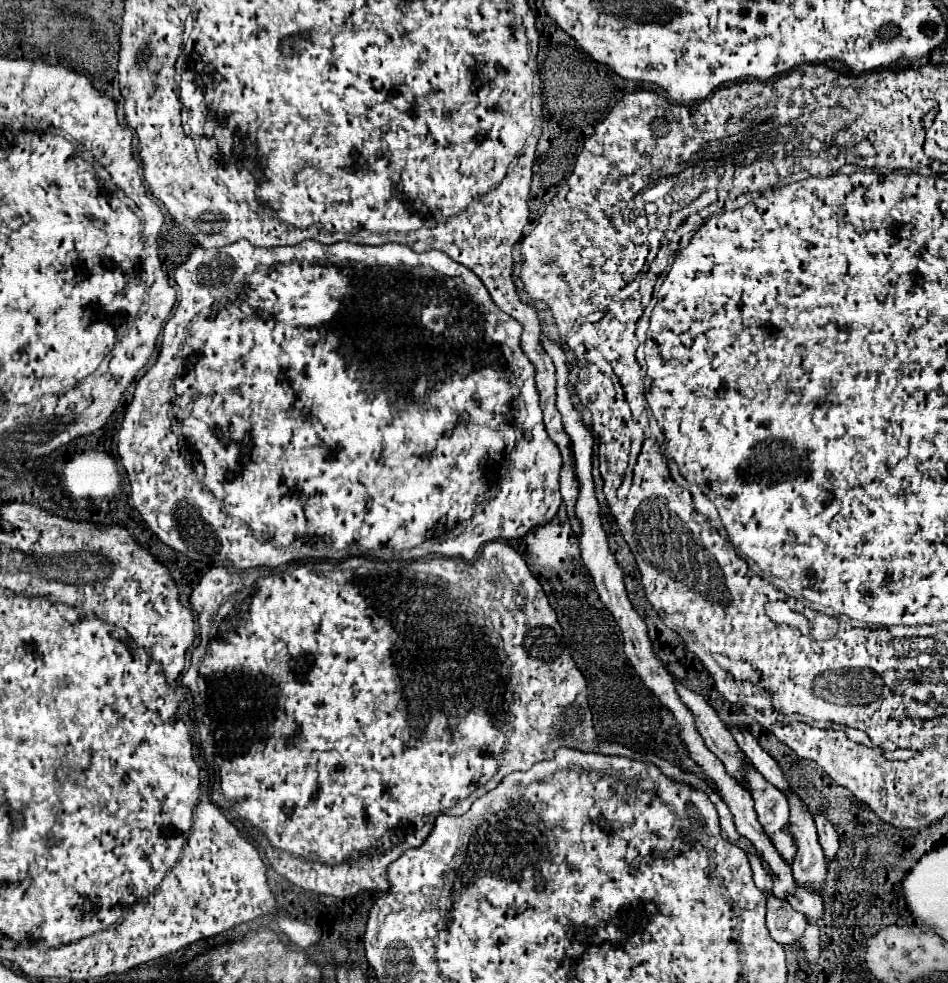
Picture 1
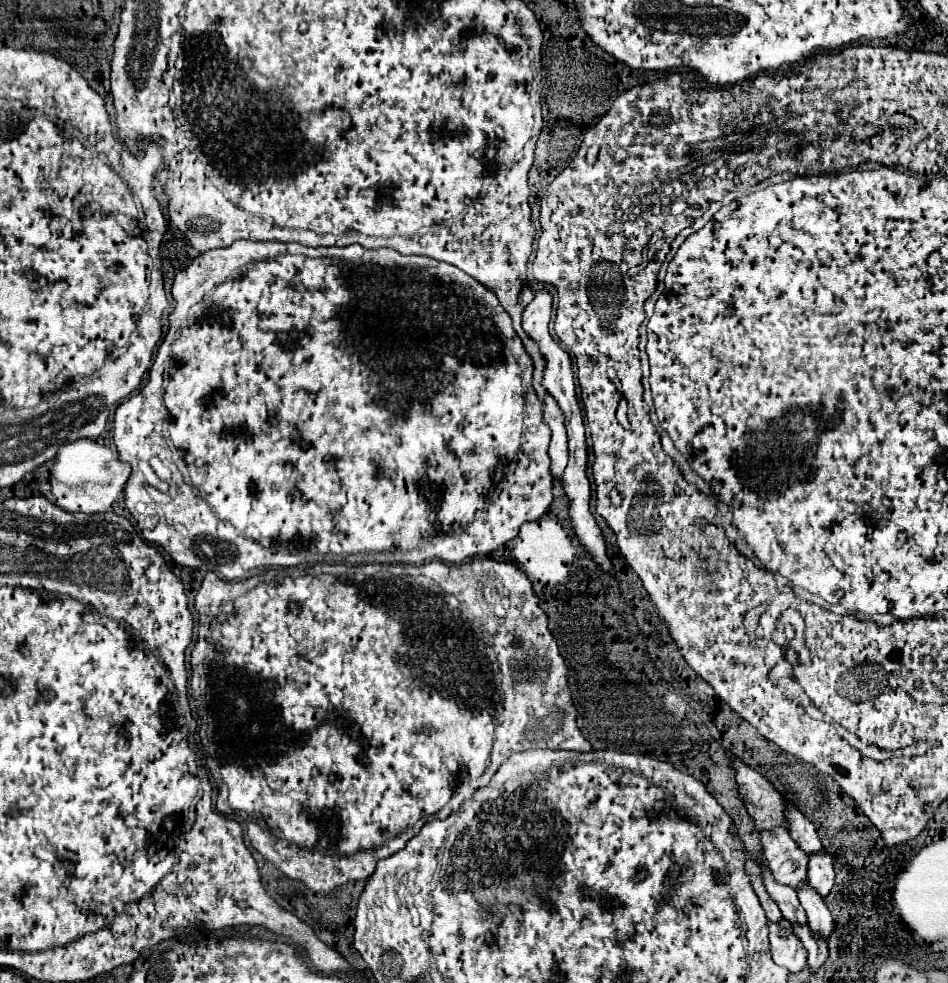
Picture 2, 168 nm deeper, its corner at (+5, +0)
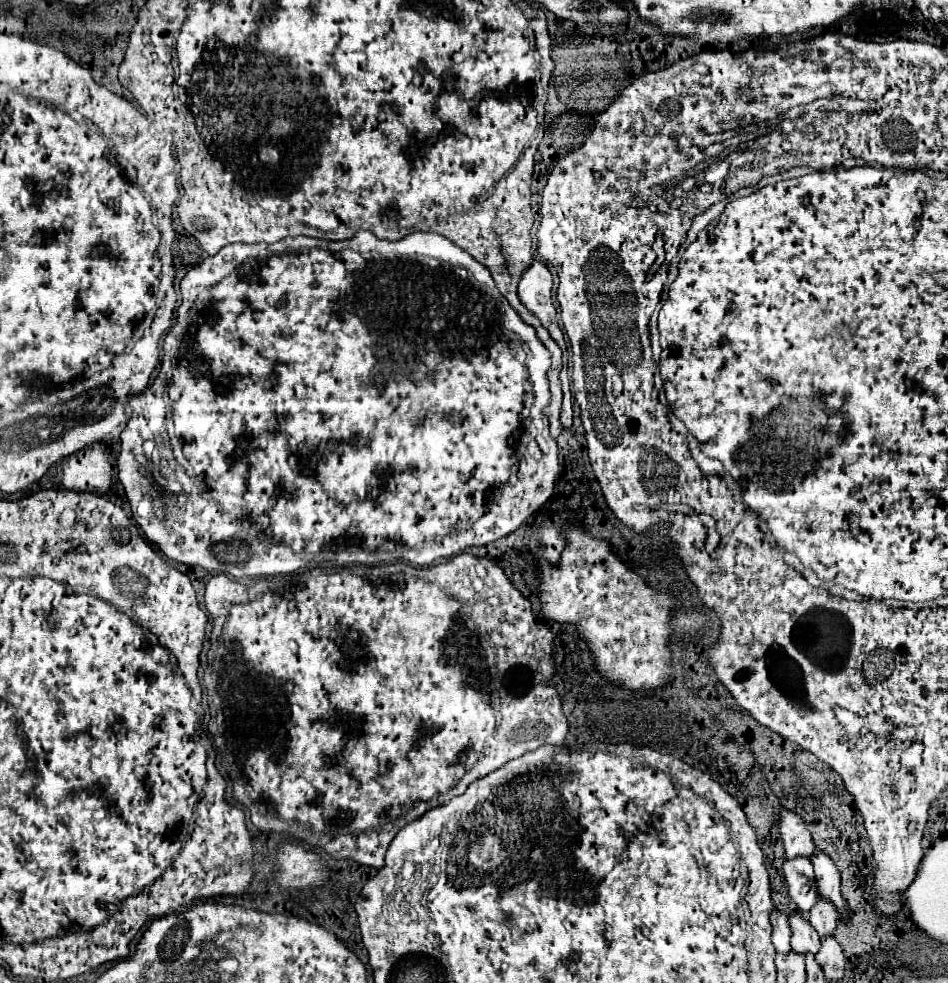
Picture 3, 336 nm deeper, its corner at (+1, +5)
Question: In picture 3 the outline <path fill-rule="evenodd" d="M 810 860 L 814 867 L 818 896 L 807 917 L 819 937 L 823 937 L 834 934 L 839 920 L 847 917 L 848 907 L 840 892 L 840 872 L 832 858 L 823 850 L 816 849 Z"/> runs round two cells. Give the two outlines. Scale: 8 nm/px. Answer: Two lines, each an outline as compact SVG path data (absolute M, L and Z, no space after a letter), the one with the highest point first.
M816 849L810 858L814 867L814 876L816 878L818 893L824 895L827 899L831 899L837 907L840 914L840 920L845 920L848 915L847 903L840 892L840 872L833 862L823 850Z
M818 893L815 905L808 911L807 917L819 933L819 937L834 934L835 927L840 920L840 914L835 907L835 903L820 893Z

